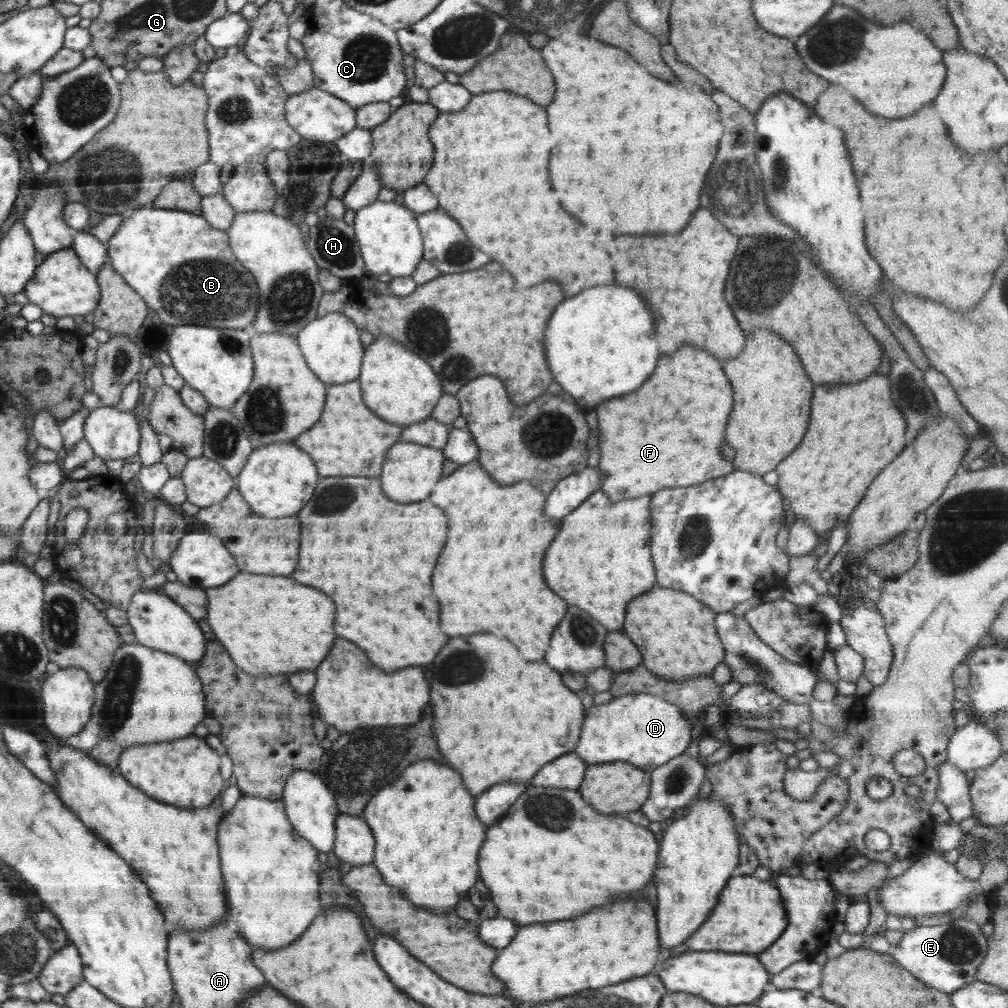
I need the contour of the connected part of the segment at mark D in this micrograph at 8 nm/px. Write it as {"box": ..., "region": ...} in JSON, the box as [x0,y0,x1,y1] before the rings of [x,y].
{"box":[574,694,691,770],"region":[[[627,694],[586,711],[574,752],[588,764],[622,760],[642,770],[652,770],[680,756],[689,747],[690,730],[691,724],[683,712],[665,699],[653,694]]]}

